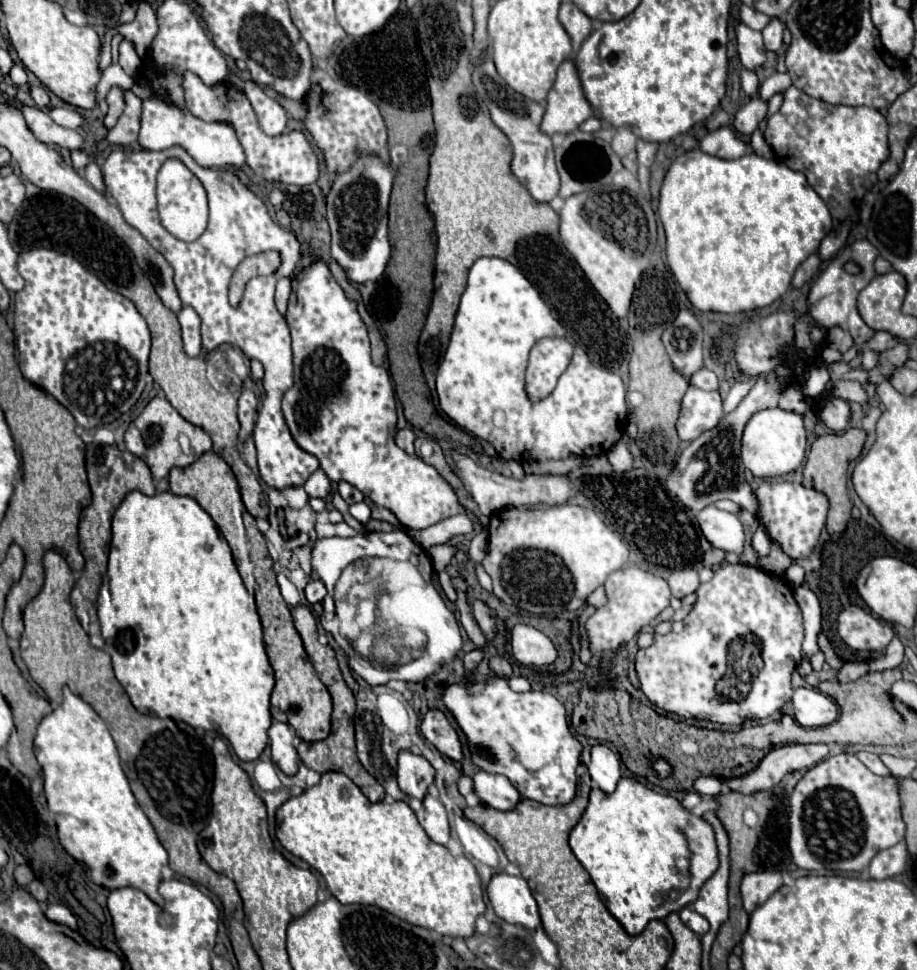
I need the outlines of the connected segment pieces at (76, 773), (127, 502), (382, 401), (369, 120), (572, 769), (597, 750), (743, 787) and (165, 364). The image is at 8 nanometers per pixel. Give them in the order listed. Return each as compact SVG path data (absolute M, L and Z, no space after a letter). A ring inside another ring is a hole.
M64 687L64 701L38 725L34 753L42 765L48 809L56 815L58 839L78 863L86 865L90 881L108 889L136 887L162 907L158 883L168 853L130 791L108 725L86 701ZM104 867L112 869L110 877L104 875Z
M130 491L114 513L112 543L110 543L109 551L107 572L103 577L98 595L98 620L101 632L104 633L104 639L106 639L104 651L110 653L116 679L128 693L132 705L144 715L156 715L162 719L170 717L174 721L184 721L190 727L216 731L228 739L228 743L232 745L232 749L240 761L256 761L260 757L260 753L264 751L264 747L268 745L268 727L272 723L270 693L274 689L274 671L266 657L263 628L260 625L255 599L246 591L242 577L232 561L230 547L228 547L226 539L220 535L216 523L192 497L180 497L174 493L160 493L154 497L148 497L140 491Z
M312 263L292 279L292 293L296 295L296 305L288 305L286 321L292 333L292 353L294 353L294 387L284 393L282 413L290 433L306 453L312 453L320 461L320 469L334 483L340 479L360 489L372 503L390 509L406 529L426 529L446 517L466 513L460 505L454 489L432 469L432 465L420 461L420 457L392 457L392 469L388 469L390 447L388 441L396 433L396 399L390 375L384 367L376 367L370 359L370 339L366 325L362 323L356 303L348 301L340 285L334 281L330 269L324 263Z
M312 71L312 87L306 95L306 119L304 129L312 135L314 143L320 147L324 155L324 163L330 173L344 173L352 167L358 153L364 151L368 155L380 155L382 147L386 147L386 125L378 111L378 107L356 87L336 83L326 71Z
M492 677L484 683L452 683L442 687L442 701L448 711L454 715L458 727L464 731L470 759L476 767L486 773L504 775L526 799L544 803L544 805L566 805L574 799L576 793L576 767L580 763L582 743L572 733L568 713L564 705L550 693L526 691L516 693L508 687L506 679Z
M596 745L592 749L592 761L588 765L588 771L590 771L590 777L592 777L594 785L598 789L602 789L604 793L614 793L616 783L622 777L620 759L606 745Z
M782 745L772 749L760 765L746 777L740 779L728 779L728 787L734 791L762 791L772 789L780 783L780 779L798 769L810 769L818 761L822 761L828 755L828 745Z
M26 183L26 185L28 185L26 201L8 227L8 237L10 237L10 243L16 249L16 253L36 249L36 247L68 253L68 255L76 257L84 265L84 269L88 269L90 273L100 277L100 281L104 281L104 285L108 285L108 289L128 297L136 305L138 313L146 319L148 329L152 333L152 351L150 351L152 379L162 387L162 391L166 393L166 399L186 421L190 421L196 427L202 427L210 435L210 439L214 443L214 451L232 467L232 471L238 479L240 495L242 495L242 501L244 501L248 513L252 517L266 517L268 505L264 505L264 501L262 501L262 497L264 497L262 487L236 449L238 429L240 429L240 423L236 417L238 395L228 393L228 395L222 395L220 401L216 399L218 393L210 387L210 383L206 379L206 365L204 365L206 361L200 357L192 359L184 353L176 313L162 305L152 283L142 273L142 269L136 265L130 249L122 243L122 239L108 225L104 225L86 207L82 207L78 201L74 201L66 195L60 195L54 191L46 193L30 183Z

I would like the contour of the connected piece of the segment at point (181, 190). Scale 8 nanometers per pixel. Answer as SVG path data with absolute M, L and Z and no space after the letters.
M176 159L164 161L164 165L158 171L156 195L158 195L160 221L174 237L182 241L194 241L204 233L208 223L208 199L200 181L196 181L196 175L182 161Z

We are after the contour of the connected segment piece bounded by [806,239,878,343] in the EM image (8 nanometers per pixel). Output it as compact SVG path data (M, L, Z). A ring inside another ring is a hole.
M862 239L862 241L854 241L852 245L848 245L842 253L838 253L830 263L828 267L814 279L810 291L808 291L808 313L814 317L816 323L822 325L822 329L830 329L830 327L842 327L844 331L848 331L852 335L852 339L856 343L860 341L868 341L874 337L876 331L872 331L864 319L860 317L858 309L856 309L856 297L860 293L860 289L864 289L874 277L876 277L876 271L874 271L874 259L878 257L878 249ZM854 259L860 267L862 267L862 273L860 275L850 275L844 271L844 263Z

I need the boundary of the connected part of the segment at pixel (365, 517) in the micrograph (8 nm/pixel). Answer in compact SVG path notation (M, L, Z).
M364 502L352 504L349 507L350 514L363 525L371 519L371 509Z

